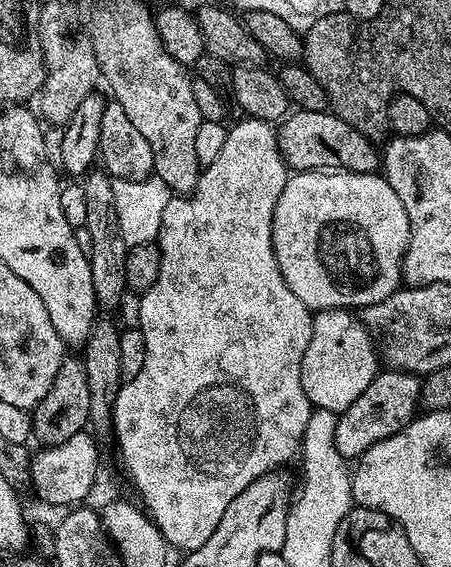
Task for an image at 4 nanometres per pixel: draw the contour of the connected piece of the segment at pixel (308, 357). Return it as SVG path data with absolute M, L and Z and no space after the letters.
M332 307L314 314L311 341L303 353L301 376L303 393L307 393L314 408L343 412L379 374L379 347L374 332L370 331L352 310Z

